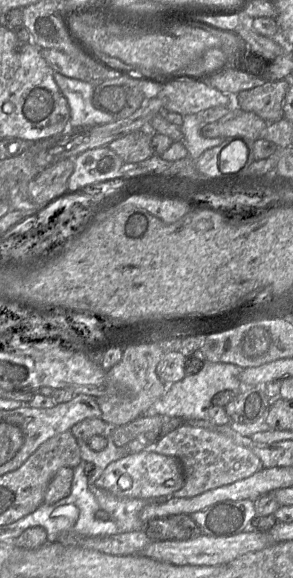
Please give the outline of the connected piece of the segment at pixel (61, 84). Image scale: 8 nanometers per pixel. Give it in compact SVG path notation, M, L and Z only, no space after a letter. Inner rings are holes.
M54 72L54 79L70 108L69 129L89 128L116 121L92 104L95 87L92 83L69 78L57 72Z

